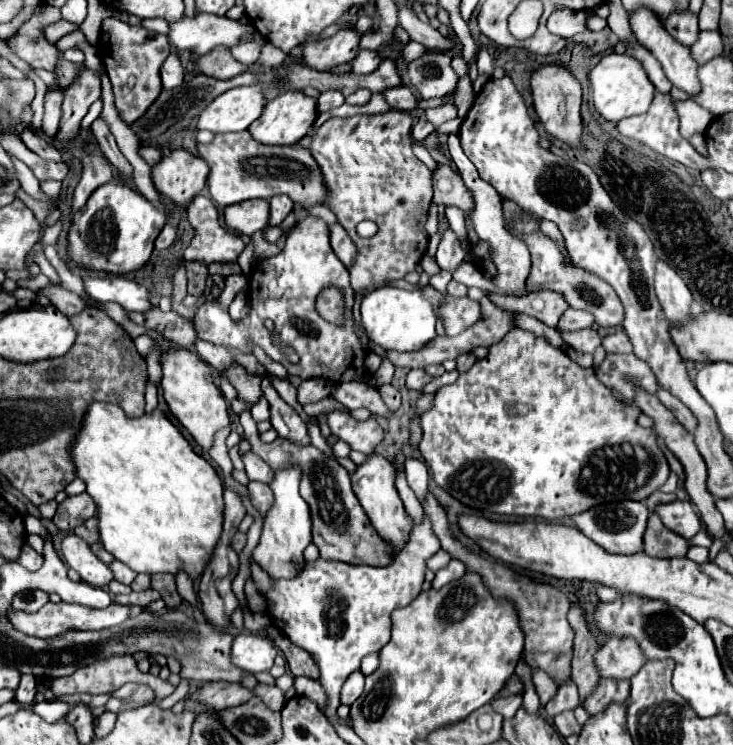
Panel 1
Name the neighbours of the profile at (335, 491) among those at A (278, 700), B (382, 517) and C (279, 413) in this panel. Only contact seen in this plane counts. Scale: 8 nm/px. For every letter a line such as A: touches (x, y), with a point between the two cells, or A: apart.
A: apart
B: touches (367, 516)
C: touches (293, 442)

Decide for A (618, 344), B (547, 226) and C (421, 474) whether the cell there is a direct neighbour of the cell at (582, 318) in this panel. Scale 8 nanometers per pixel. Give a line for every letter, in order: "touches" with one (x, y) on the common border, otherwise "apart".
A: apart
B: apart
C: apart

